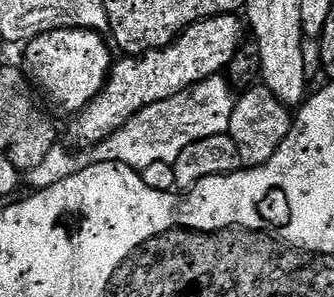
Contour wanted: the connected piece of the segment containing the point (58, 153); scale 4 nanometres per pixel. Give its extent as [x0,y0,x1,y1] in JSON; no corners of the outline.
[28,77,235,191]

